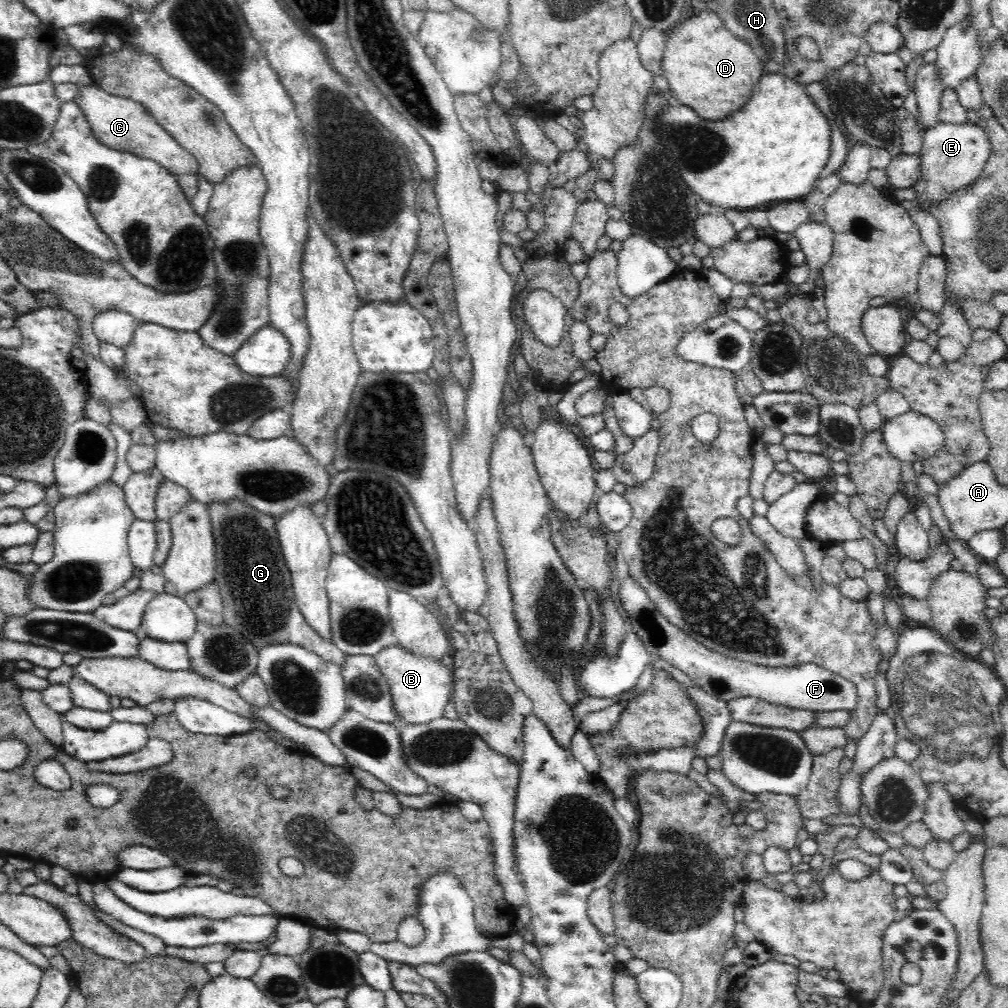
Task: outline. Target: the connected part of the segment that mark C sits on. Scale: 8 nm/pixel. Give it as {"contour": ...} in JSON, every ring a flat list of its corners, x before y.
{"contour":[[94,84,79,85,81,87,74,100,75,104,82,109,91,132,94,133,100,144,105,144,114,150,130,152,140,158,154,160,174,175,198,175,199,162,155,121,155,118,142,104,106,93,105,90]]}

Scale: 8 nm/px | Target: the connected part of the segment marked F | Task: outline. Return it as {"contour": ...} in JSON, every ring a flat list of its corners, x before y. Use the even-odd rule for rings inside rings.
{"contour":[[626,576,620,580,620,598,628,612,628,626,650,654,659,654,661,658,682,670,688,678,692,678,700,689,722,700,732,700,740,696,759,698,770,704,789,706,794,709,815,710,826,712,832,710,854,710,858,702,857,689,853,682,843,676,820,668,813,662,800,662,793,666,760,666,744,662,726,655,714,652,696,641,683,630,674,626,664,615,658,612,650,602,646,591]]}

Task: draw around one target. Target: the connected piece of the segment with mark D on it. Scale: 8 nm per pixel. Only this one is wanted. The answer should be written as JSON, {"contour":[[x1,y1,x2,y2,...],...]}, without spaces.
{"contour":[[710,9,694,14,668,31,660,69,668,81,671,96,678,103,686,102,686,106,706,120,726,118,726,114,740,110,750,100,752,88,762,76,758,56,752,48,743,40,734,38,722,19]]}

